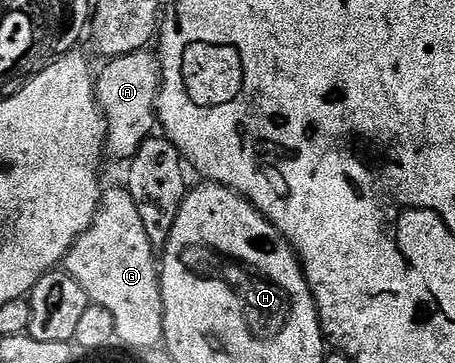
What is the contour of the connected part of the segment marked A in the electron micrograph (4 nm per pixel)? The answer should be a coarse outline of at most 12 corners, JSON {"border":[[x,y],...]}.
{"border":[[148,49],[96,79],[107,154],[131,160],[158,129],[161,68]]}

